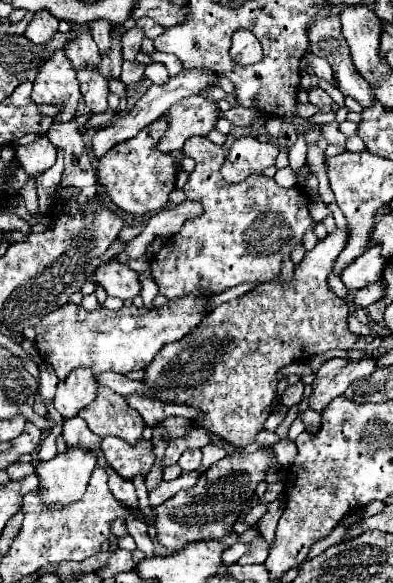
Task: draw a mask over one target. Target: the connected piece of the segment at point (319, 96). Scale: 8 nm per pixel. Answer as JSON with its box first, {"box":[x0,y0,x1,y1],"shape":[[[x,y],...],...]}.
{"box":[308,87,332,109],"shape":[[[312,87],[312,89],[308,91],[308,97],[310,97],[310,103],[316,105],[318,109],[328,109],[328,107],[332,105],[330,95],[328,95],[326,91],[322,91],[320,87]]]}

